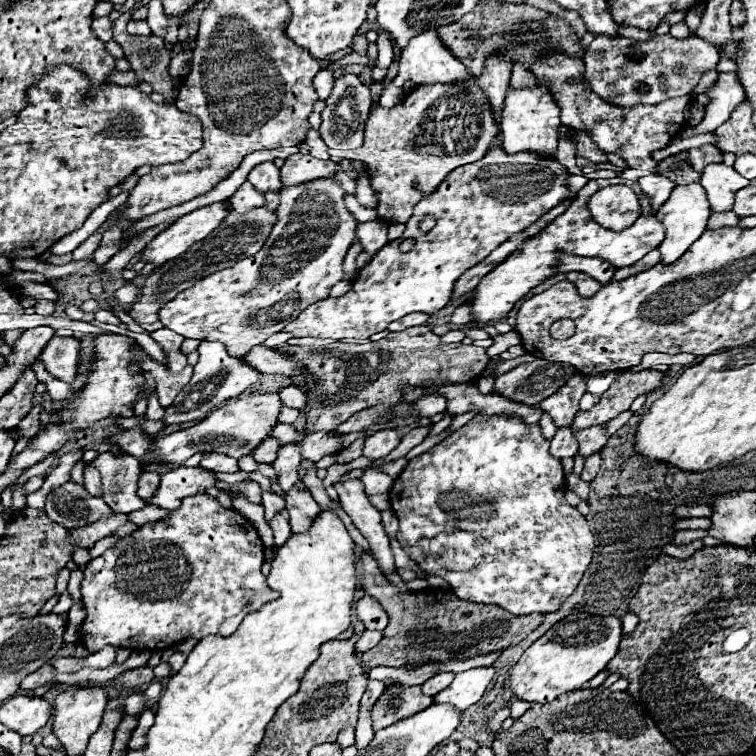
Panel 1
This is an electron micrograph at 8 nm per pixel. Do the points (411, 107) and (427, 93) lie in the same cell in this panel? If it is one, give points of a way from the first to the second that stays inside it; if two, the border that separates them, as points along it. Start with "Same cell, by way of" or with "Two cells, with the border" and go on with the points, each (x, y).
Same cell, by way of (412, 110)

